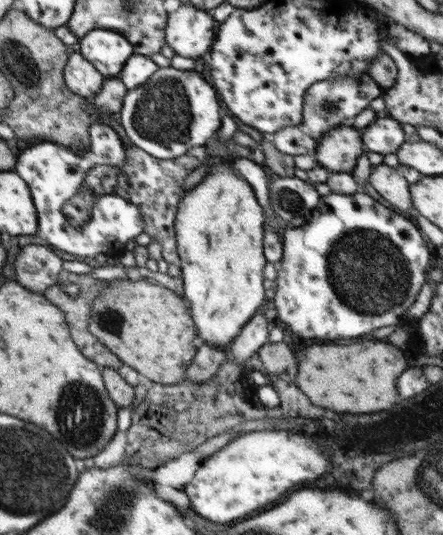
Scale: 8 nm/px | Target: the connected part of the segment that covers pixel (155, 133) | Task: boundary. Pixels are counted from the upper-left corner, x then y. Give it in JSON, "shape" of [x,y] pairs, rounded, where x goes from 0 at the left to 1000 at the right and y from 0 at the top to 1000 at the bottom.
{"shape":[[[386,123],[361,125],[325,157],[289,170],[269,209],[271,232],[280,236],[280,247],[293,258],[293,265],[339,292],[361,299],[395,297],[429,279],[458,279],[465,265],[483,254],[483,247],[494,243],[501,232],[497,217],[503,209],[488,176],[479,155],[467,146],[456,146],[438,129],[415,133]]]}

